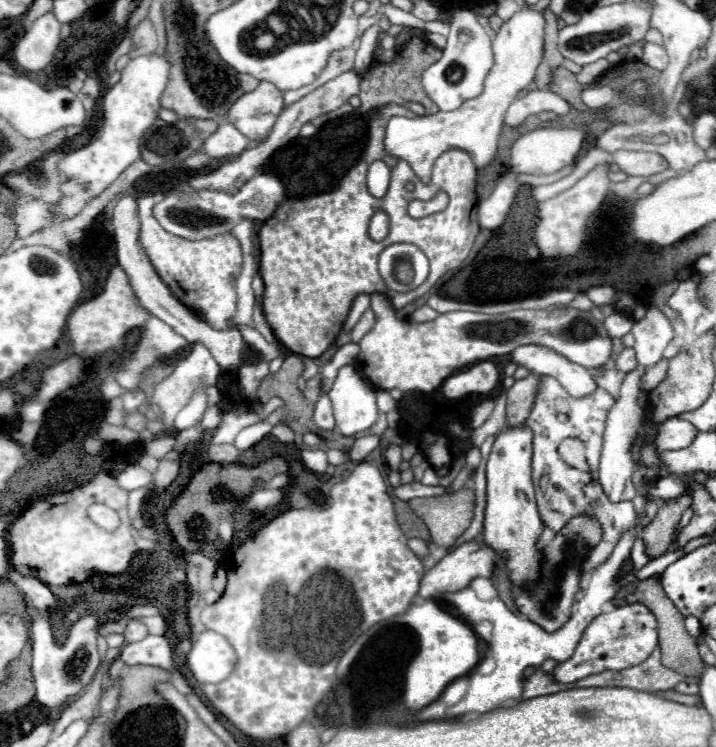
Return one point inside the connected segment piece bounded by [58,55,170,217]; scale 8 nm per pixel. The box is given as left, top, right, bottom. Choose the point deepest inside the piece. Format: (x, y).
(130, 107)

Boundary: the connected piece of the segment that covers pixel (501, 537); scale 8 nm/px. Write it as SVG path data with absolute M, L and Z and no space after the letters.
M506 425L492 445L486 463L486 511L484 511L484 543L502 555L510 569L512 583L516 587L526 585L540 573L540 551L536 547L542 533L542 519L536 509L534 485L530 479L532 461L532 431L524 425L512 429Z

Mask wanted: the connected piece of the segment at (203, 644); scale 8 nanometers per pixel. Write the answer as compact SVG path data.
M204 631L186 657L188 669L202 685L224 681L232 673L234 663L234 649L222 635L214 631Z

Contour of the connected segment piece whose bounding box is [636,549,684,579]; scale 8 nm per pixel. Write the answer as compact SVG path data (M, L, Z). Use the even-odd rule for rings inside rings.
M674 549L674 551L668 551L668 553L664 553L664 555L656 557L656 559L650 559L640 571L636 571L636 579L646 579L646 577L652 577L652 575L664 573L664 569L666 569L670 563L678 561L682 555L684 555L682 549Z

